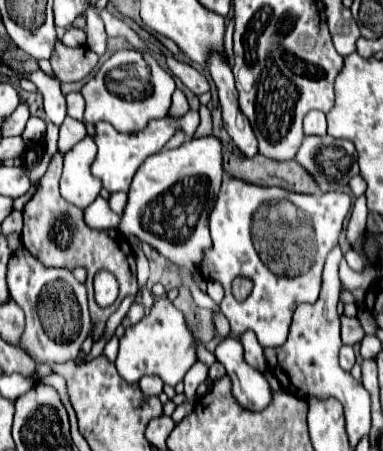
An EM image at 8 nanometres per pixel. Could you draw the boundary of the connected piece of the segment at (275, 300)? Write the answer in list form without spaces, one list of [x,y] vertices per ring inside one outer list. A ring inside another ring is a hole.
[[[234,177],[224,179],[220,199],[216,199],[210,213],[212,249],[202,261],[202,275],[204,279],[222,283],[226,289],[220,309],[230,321],[230,331],[234,335],[252,329],[264,347],[274,349],[286,343],[296,305],[314,303],[318,299],[326,253],[338,243],[350,205],[350,195],[340,191],[324,195],[300,195],[286,193],[284,189],[246,185]],[[280,201],[290,201],[290,205],[274,205]],[[268,205],[270,209],[262,209],[262,213],[258,213],[258,221],[254,221],[254,213]],[[294,273],[302,275],[294,277]],[[238,275],[254,281],[254,289],[244,303],[238,303],[230,289],[234,277]]]

